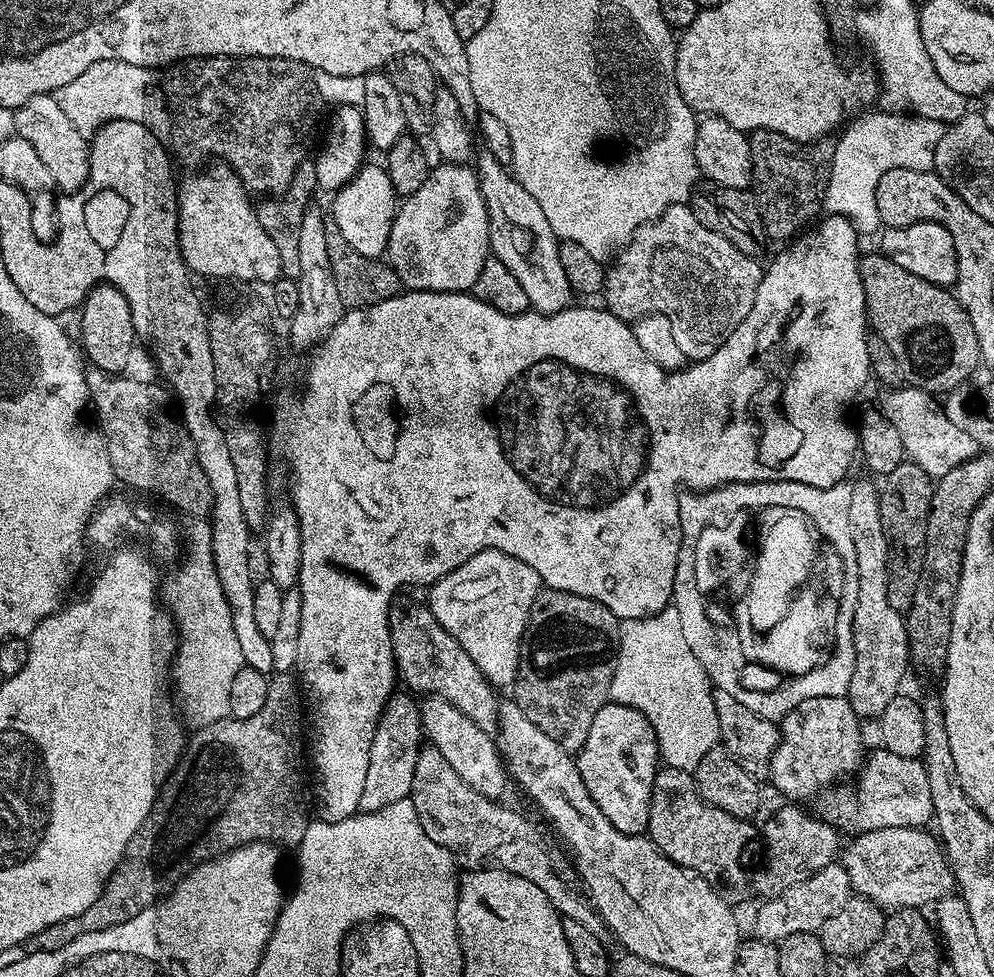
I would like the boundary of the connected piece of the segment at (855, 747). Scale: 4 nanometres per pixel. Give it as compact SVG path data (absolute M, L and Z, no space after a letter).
M847 695L807 698L797 708L790 709L778 724L780 741L770 762L770 784L788 796L784 798L789 801L804 802L807 796L815 797L825 791L839 772L855 773L866 752L860 724L861 717L856 715Z

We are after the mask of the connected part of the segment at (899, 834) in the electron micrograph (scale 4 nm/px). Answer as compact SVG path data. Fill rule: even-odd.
M883 828L853 835L849 839L852 841L849 842L848 849L846 844L842 852L842 863L852 883L853 893L865 896L885 910L923 909L924 904L932 906L936 900L953 895L956 878L952 875L952 865L948 863L939 839L929 832L918 828Z

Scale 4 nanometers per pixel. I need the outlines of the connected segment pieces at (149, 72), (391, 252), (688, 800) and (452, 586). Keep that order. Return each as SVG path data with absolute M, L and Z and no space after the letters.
M99 60L78 74L74 82L66 82L54 93L58 106L66 113L66 118L85 136L91 137L106 122L125 120L138 122L152 132L164 134L169 131L170 117L164 103L164 94L153 69L134 66L121 60Z
M442 163L431 169L422 182L422 187L414 194L403 197L392 219L392 229L388 235L387 263L398 274L405 289L418 292L468 292L478 282L482 266L488 261L488 215L486 202L482 198L480 183L475 171L463 164Z
M667 766L661 767L656 773L652 783L652 793L650 794L650 818L648 819L648 839L652 840L666 858L673 860L678 866L694 870L707 882L712 889L721 896L727 904L739 906L750 896L750 876L744 873L744 868L740 865L740 859L744 856L744 847L752 840L752 835L757 835L758 828L752 820L739 820L726 810L718 810L714 805L706 803L700 797L700 791L696 788L696 777L686 770L678 770Z
M491 548L474 554L474 558L462 562L462 566L450 570L450 574L446 574L439 582L431 585L427 589L426 607L441 626L455 638L458 646L462 646L462 650L470 654L474 666L478 666L478 670L488 683L503 690L504 687L507 689L516 683L520 665L520 643L526 630L530 606L541 591L540 576L533 568L510 554L502 554Z

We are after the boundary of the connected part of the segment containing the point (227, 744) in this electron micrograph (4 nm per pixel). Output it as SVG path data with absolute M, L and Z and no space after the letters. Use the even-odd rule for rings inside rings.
M276 674L268 681L266 703L258 714L237 720L215 720L197 727L180 753L175 768L160 785L156 805L142 826L138 826L134 838L130 838L120 864L112 871L112 879L104 883L102 894L94 906L74 918L66 918L62 922L54 922L54 926L46 926L46 930L38 930L38 934L24 941L25 953L62 950L62 946L70 946L70 942L74 942L74 938L82 938L82 934L110 930L110 926L118 926L134 918L134 914L142 914L142 910L163 900L193 866L215 860L242 844L263 840L282 846L300 845L310 823L310 804L304 801L306 740L300 737L300 727L303 724L305 727L306 716L300 713L300 696L302 700L302 688L295 675Z

